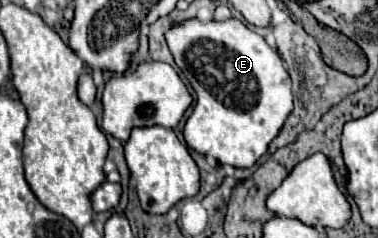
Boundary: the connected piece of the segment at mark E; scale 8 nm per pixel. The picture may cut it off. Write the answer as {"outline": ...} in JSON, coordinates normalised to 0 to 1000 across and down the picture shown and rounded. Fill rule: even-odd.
{"outline":[[[606,71],[595,88],[489,80],[437,130],[437,172],[463,248],[463,273],[484,298],[489,332],[521,399],[511,475],[500,483],[484,542],[495,609],[537,651],[569,660],[579,685],[664,702],[706,634],[712,601],[733,576],[749,508],[775,458],[770,324],[733,206],[722,206],[680,130],[659,122],[627,71]]]}

